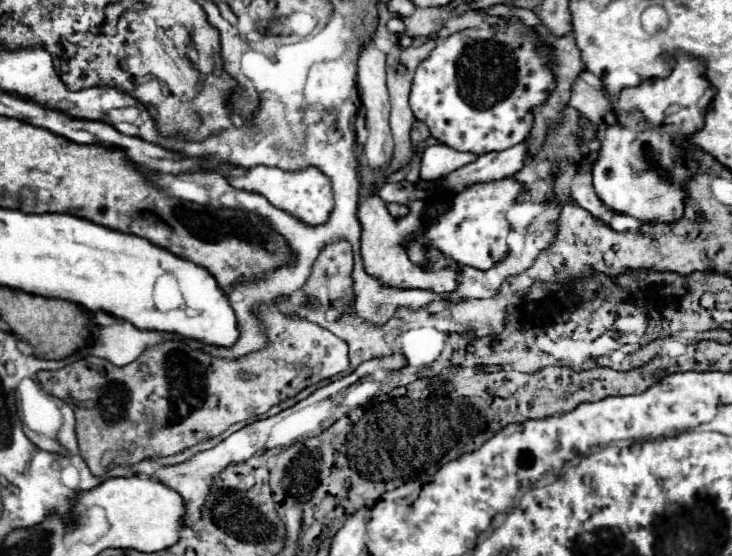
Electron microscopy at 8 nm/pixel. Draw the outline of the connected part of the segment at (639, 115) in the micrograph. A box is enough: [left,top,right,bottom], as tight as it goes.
[592,52,710,224]

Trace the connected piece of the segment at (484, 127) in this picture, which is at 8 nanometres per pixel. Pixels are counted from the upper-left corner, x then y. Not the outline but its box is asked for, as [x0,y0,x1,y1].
[410,16,556,156]

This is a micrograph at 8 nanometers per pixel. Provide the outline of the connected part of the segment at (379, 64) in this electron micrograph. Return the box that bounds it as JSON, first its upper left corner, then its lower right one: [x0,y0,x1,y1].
[358,40,394,168]

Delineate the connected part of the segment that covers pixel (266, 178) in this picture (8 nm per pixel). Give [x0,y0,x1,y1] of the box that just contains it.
[218,162,334,226]

